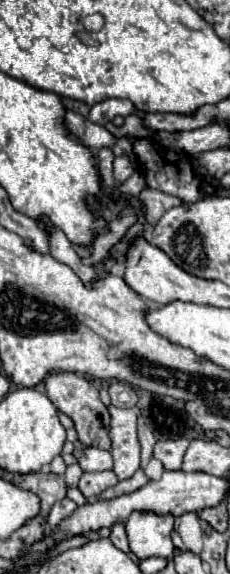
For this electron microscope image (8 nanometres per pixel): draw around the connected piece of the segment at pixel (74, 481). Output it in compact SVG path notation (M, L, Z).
M72 464L72 466L68 466L68 470L66 470L66 474L64 474L64 480L66 480L66 484L68 484L70 488L76 488L82 474L84 474L84 470L82 470L78 464Z

